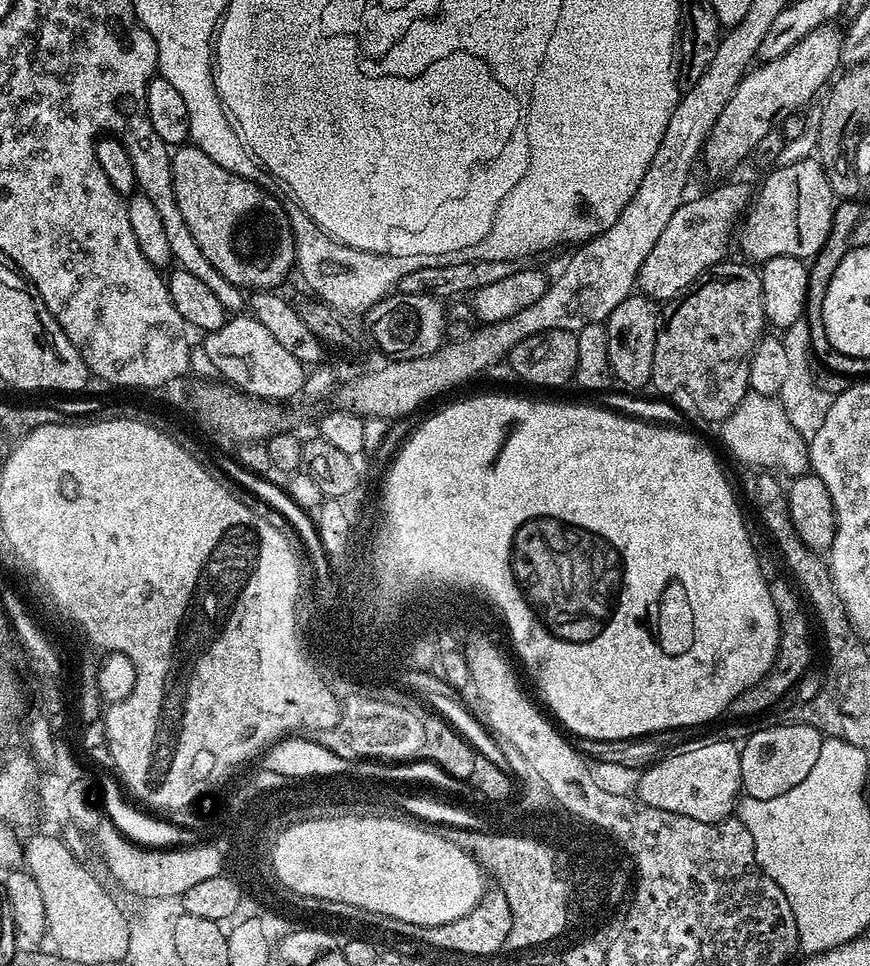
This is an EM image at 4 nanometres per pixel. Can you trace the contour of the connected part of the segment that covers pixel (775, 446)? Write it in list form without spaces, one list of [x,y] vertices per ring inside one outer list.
[[[749,391],[742,402],[725,419],[722,440],[731,454],[740,461],[762,470],[780,468],[795,478],[803,475],[810,466],[807,439],[790,422],[779,399]]]

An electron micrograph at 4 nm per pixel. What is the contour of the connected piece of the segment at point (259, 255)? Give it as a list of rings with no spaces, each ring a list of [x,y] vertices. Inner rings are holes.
[[[188,142],[183,146],[177,147],[171,153],[171,157],[174,198],[178,202],[178,210],[182,210],[182,218],[186,218],[186,226],[190,226],[190,234],[194,234],[194,242],[198,242],[202,254],[206,254],[206,259],[209,260],[210,266],[214,266],[214,270],[218,270],[218,274],[222,274],[222,278],[226,278],[226,282],[234,282],[234,286],[238,286],[242,290],[279,289],[279,284],[288,275],[293,275],[296,267],[296,243],[294,242],[294,234],[292,233],[292,222],[286,208],[284,212],[283,206],[266,189],[260,188],[264,186],[261,186],[257,181],[247,180],[241,173],[226,170],[221,164],[214,162],[214,158],[206,158],[206,154],[202,154],[202,150],[198,150],[195,143]]]

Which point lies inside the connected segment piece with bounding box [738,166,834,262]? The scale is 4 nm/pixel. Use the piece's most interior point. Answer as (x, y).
(767, 234)

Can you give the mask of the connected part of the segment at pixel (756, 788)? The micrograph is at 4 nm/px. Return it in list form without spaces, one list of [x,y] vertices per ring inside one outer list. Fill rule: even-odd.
[[[776,722],[773,728],[757,727],[739,745],[742,766],[740,787],[743,795],[769,800],[778,798],[778,794],[786,794],[786,790],[794,790],[794,786],[798,786],[798,782],[802,782],[806,774],[814,770],[814,762],[818,762],[824,739],[813,726],[800,723]]]

